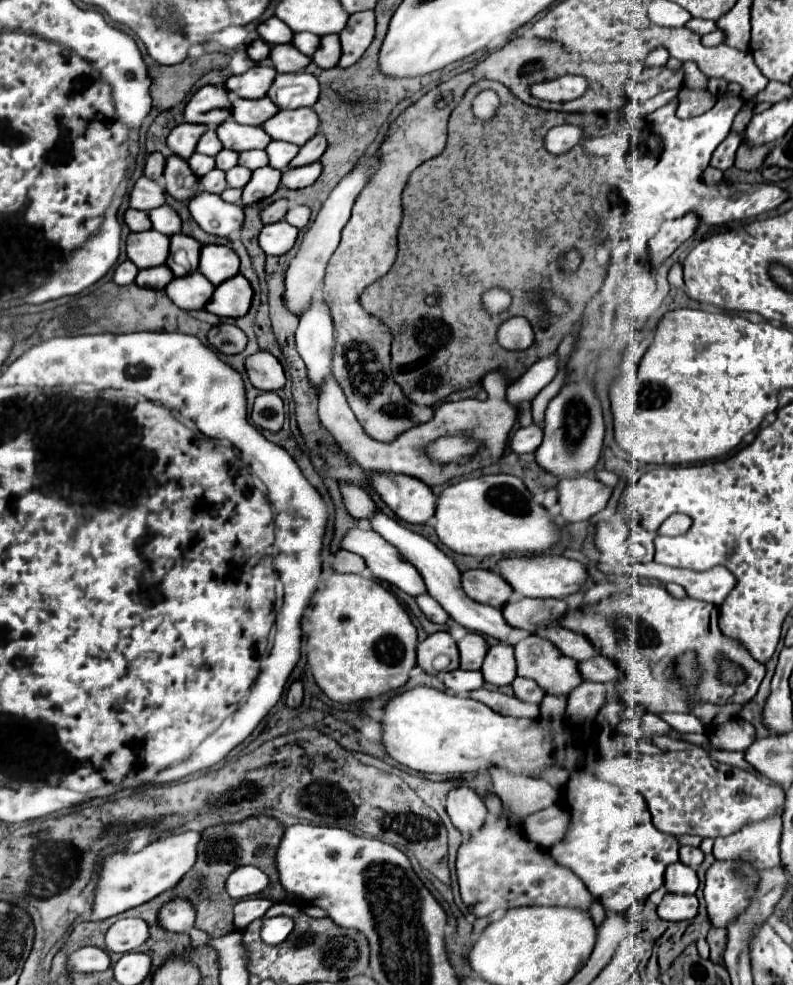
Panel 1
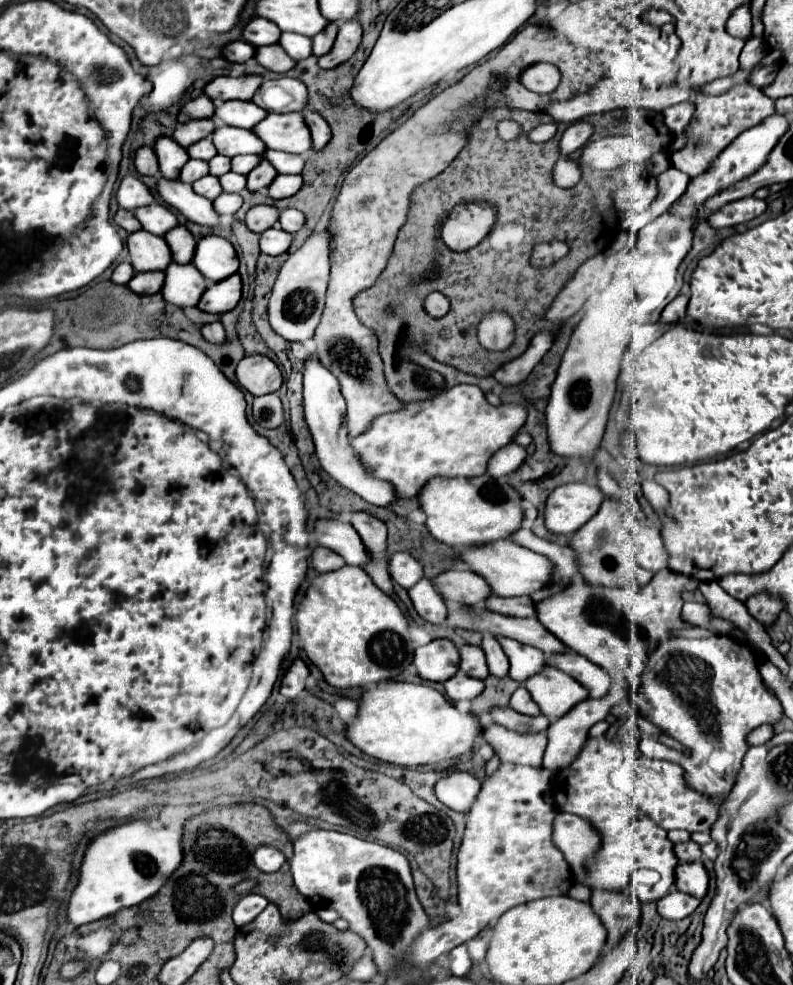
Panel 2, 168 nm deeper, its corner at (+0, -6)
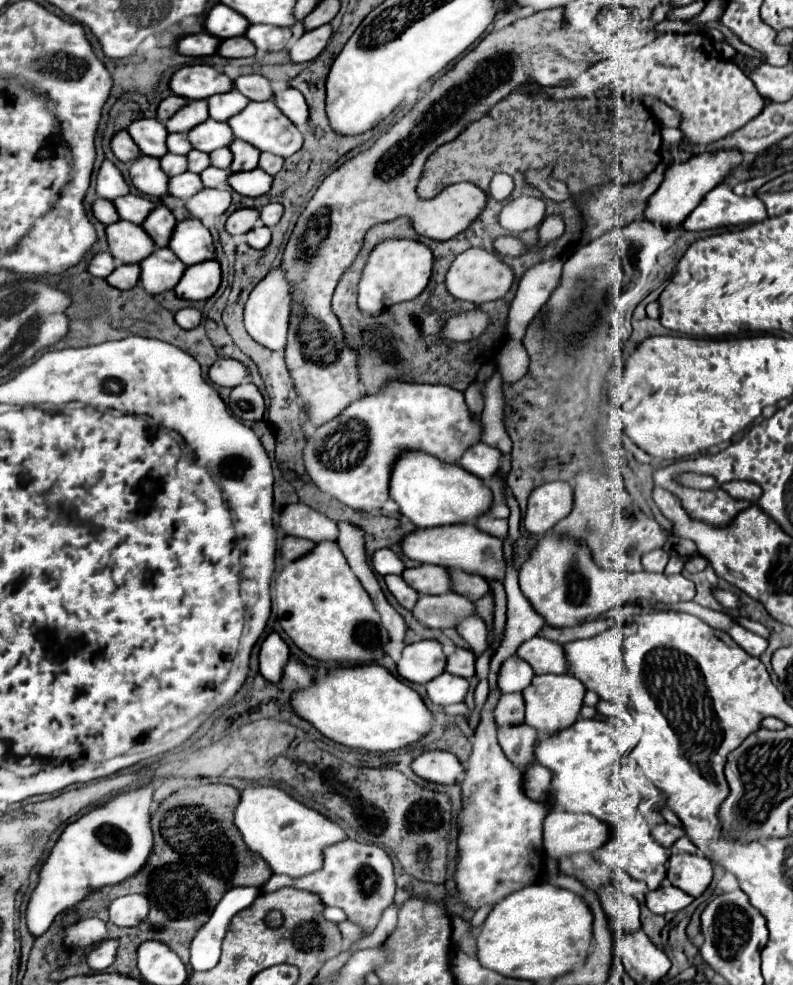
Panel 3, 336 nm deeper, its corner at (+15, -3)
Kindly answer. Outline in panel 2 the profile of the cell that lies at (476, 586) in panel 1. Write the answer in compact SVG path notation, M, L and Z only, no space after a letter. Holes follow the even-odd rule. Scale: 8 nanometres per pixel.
M449 569L445 573L439 573L433 579L433 585L445 601L463 605L479 605L491 595L487 581L467 569Z

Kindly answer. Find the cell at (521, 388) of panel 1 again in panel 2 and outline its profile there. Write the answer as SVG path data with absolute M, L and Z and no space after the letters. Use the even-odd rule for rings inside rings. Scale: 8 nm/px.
M455 385L435 399L405 403L399 411L375 417L363 435L351 437L351 449L375 479L393 485L397 499L409 499L435 475L483 475L491 455L515 437L525 419L527 409L521 405L493 407L477 385Z

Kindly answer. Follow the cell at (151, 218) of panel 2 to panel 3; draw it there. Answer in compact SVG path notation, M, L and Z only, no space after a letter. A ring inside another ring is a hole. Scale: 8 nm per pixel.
M128 194L128 196L116 198L114 206L116 206L116 210L118 210L122 220L128 220L128 222L140 226L144 222L144 218L148 218L148 214L154 210L156 204L146 196Z

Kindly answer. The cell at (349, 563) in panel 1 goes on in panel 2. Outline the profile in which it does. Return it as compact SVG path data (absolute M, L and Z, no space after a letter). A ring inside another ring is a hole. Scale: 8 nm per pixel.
M315 547L311 553L311 565L315 571L327 573L327 571L335 571L335 569L343 567L345 561L341 555L335 555L335 551L331 551L327 547Z

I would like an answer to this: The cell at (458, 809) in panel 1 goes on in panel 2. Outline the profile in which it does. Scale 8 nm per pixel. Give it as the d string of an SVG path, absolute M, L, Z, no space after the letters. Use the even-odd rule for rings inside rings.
M453 771L435 783L435 795L447 807L467 813L479 793L481 781L465 771Z

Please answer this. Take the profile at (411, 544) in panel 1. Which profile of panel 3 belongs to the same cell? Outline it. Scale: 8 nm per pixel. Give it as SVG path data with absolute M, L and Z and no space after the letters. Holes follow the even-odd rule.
M510 656L498 674L498 688L502 692L522 692L534 678L532 666L524 664L520 656Z

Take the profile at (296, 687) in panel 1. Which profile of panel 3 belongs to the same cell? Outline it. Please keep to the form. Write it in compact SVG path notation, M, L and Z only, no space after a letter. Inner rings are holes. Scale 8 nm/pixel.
M272 632L264 642L262 642L262 648L260 648L260 674L270 682L270 684L276 684L282 680L282 674L284 674L284 666L290 658L290 652L288 652L288 646L286 642L276 634Z

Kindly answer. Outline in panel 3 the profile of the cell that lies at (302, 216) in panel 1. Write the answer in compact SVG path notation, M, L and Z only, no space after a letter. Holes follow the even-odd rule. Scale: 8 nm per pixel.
M266 204L266 206L260 210L260 222L262 222L264 226L272 228L272 226L276 226L276 224L280 222L282 214L284 214L282 204Z

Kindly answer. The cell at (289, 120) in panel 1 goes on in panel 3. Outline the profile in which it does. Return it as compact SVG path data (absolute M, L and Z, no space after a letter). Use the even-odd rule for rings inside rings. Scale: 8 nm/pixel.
M272 100L250 102L240 114L232 116L232 120L228 120L228 124L236 138L256 146L262 152L272 152L282 158L288 158L294 152L298 152L298 148L302 148L302 132L276 108L276 104Z

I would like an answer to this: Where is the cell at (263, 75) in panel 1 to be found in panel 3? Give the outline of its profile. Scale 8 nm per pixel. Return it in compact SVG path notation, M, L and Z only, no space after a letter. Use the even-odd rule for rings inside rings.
M196 64L180 68L172 76L170 88L176 96L184 96L188 100L204 100L214 94L224 94L232 90L232 80L222 72L216 72L212 66Z

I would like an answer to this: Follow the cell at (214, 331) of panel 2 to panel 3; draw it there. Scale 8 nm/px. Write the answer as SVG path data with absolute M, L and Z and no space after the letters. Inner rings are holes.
M184 308L184 310L178 310L178 312L174 314L174 318L176 318L176 324L178 324L180 328L192 330L192 328L196 328L196 326L200 324L202 314L200 314L196 308Z

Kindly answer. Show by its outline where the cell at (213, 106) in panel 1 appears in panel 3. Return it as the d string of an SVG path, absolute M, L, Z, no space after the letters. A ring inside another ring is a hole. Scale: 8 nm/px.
M168 96L166 100L162 100L160 102L160 106L158 106L158 120L160 122L166 122L170 116L174 116L180 108L184 108L188 104L188 100L186 98L182 98L182 96Z

